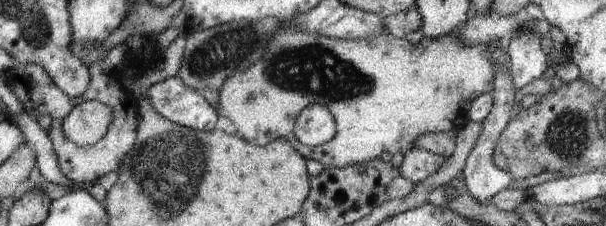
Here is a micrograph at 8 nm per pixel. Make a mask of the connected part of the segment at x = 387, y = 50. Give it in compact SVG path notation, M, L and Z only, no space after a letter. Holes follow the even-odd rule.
M284 29L268 41L264 55L250 69L236 71L224 81L218 91L216 113L232 121L235 132L252 145L264 146L280 138L287 139L304 159L320 161L326 168L364 163L384 153L404 155L416 148L416 138L424 133L460 130L467 121L472 101L493 91L494 65L488 53L488 44L466 45L452 34L411 44L388 33L372 39L344 40ZM312 103L324 105L337 127L337 134L319 145L300 143L294 135L298 115Z

